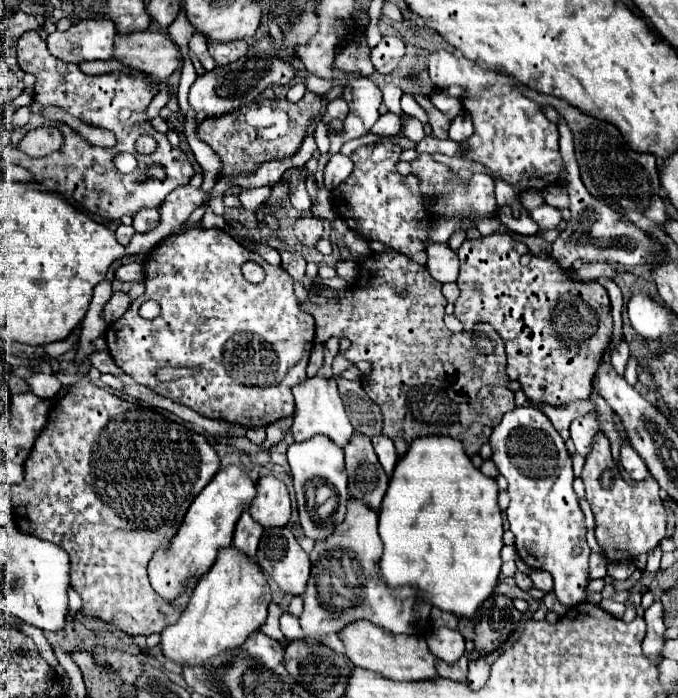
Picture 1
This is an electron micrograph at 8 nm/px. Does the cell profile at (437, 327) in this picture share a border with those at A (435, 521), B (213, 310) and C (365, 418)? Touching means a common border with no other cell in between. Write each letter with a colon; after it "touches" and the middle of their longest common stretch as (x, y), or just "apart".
A: touches (429, 435)
B: touches (313, 319)
C: touches (375, 403)

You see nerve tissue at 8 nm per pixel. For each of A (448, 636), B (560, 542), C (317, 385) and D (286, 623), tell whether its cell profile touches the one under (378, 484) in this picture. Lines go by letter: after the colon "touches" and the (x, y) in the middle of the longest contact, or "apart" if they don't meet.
A: apart
B: apart
C: touches (349, 438)
D: apart

